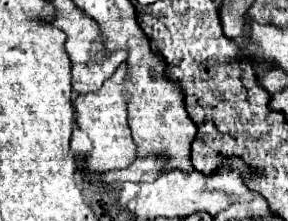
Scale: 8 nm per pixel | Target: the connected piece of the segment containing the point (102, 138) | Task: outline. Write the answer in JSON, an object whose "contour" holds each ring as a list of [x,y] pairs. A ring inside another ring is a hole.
{"contour":[[[122,62],[120,68],[112,74],[112,78],[108,78],[102,84],[100,90],[80,94],[74,100],[78,128],[86,132],[88,138],[92,140],[92,150],[86,154],[86,166],[98,174],[116,168],[126,168],[136,160],[136,146],[132,142],[128,128],[128,112],[126,112],[128,90],[124,90],[124,82],[126,82],[126,66]]]}

